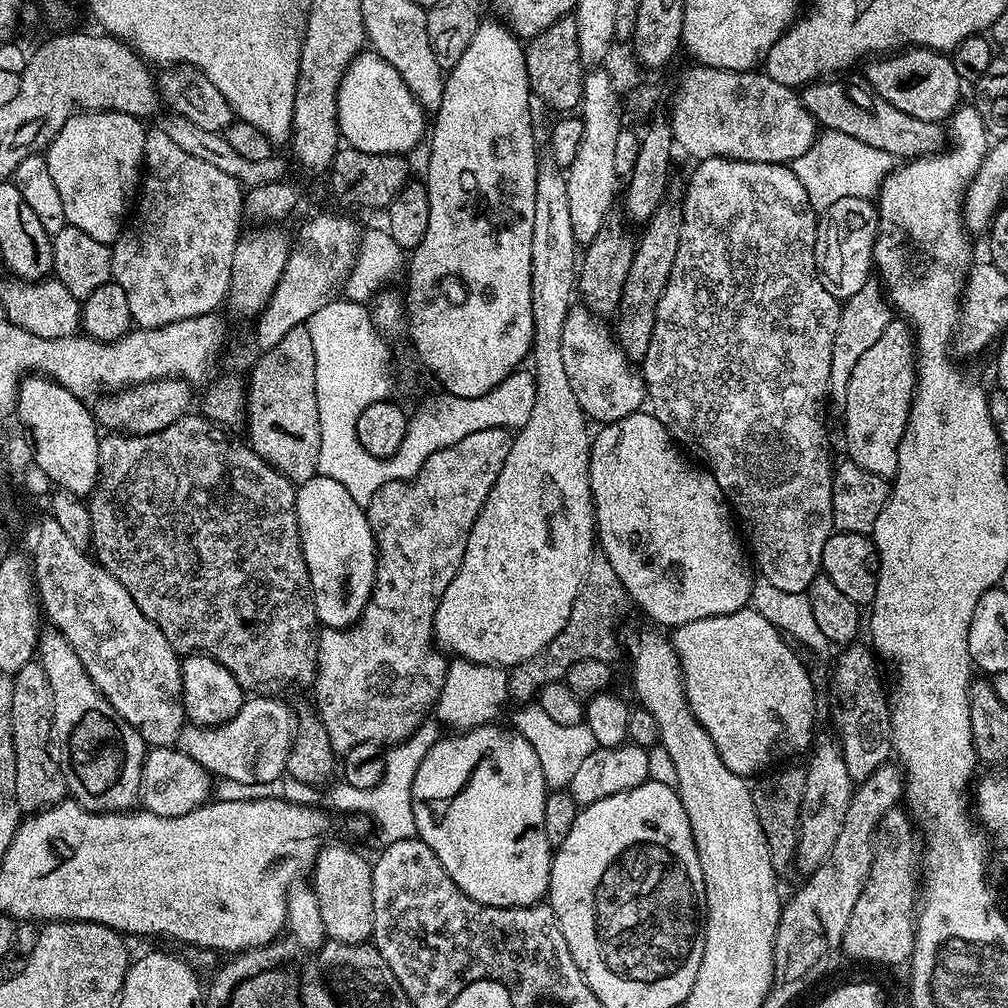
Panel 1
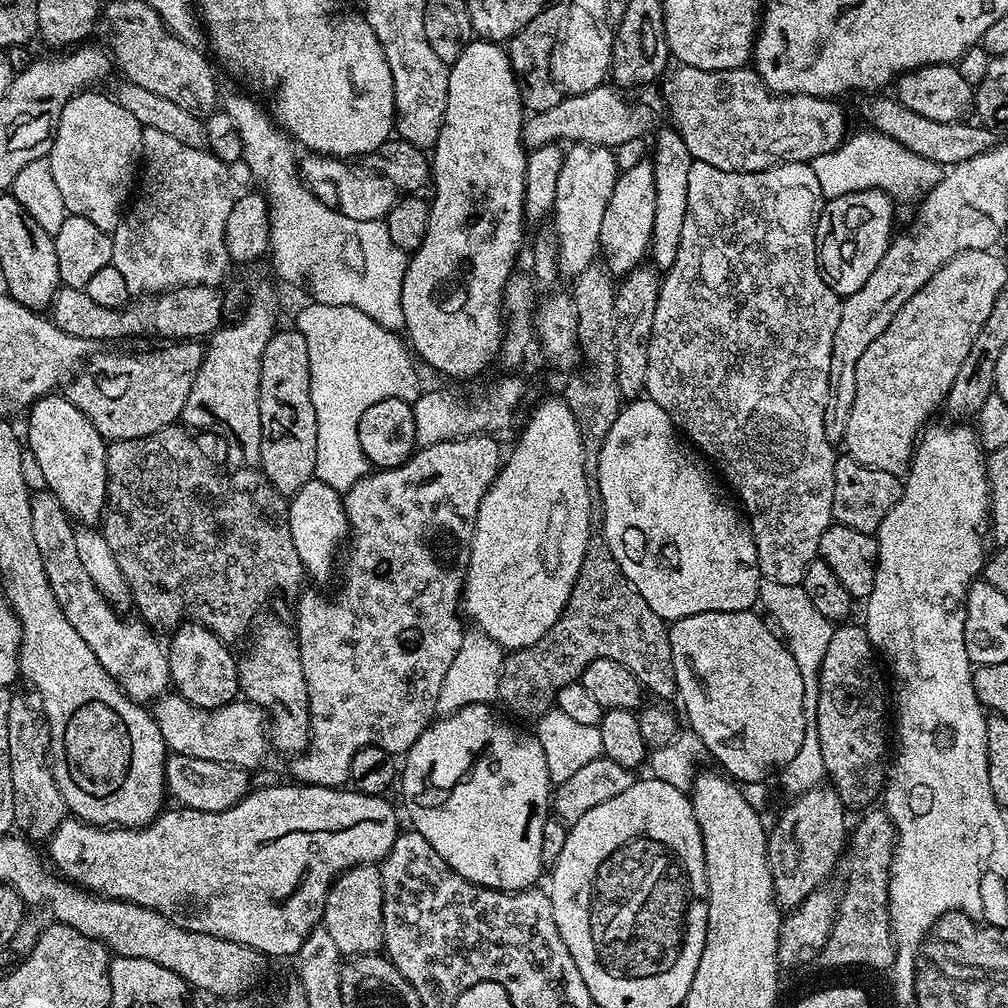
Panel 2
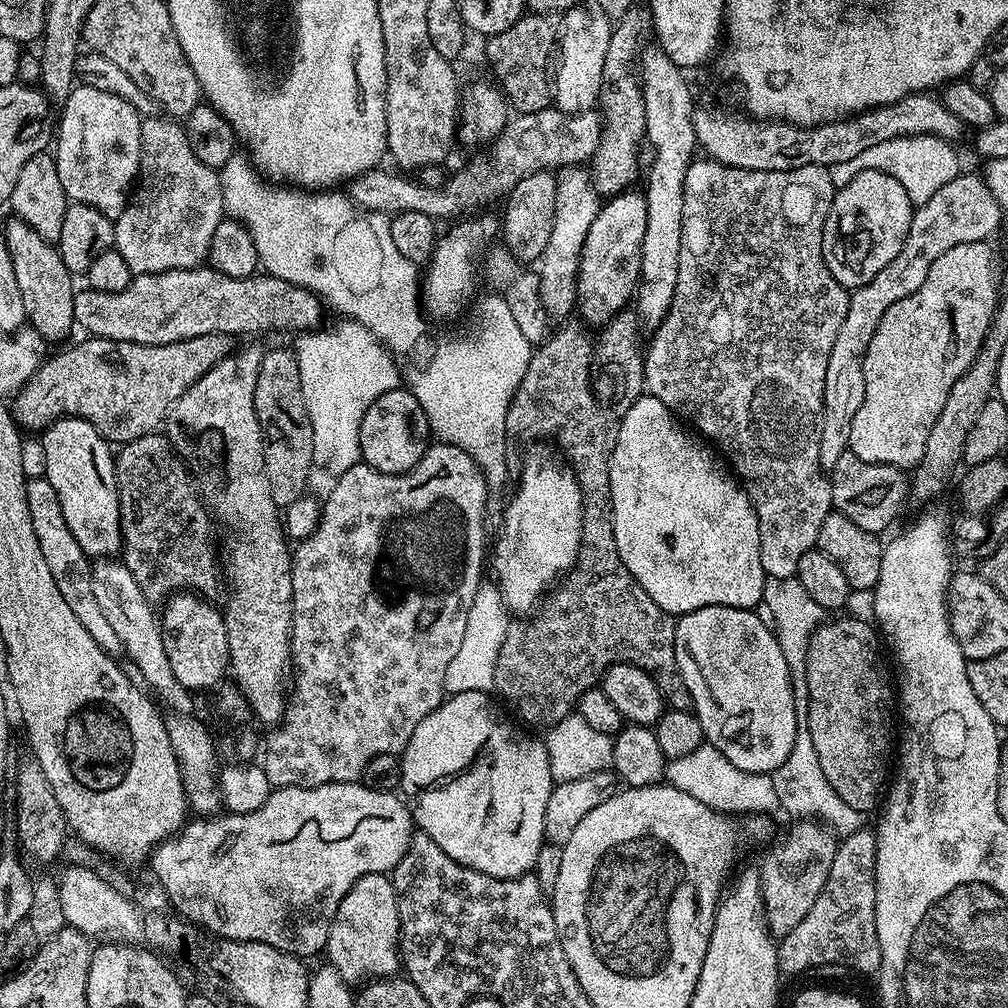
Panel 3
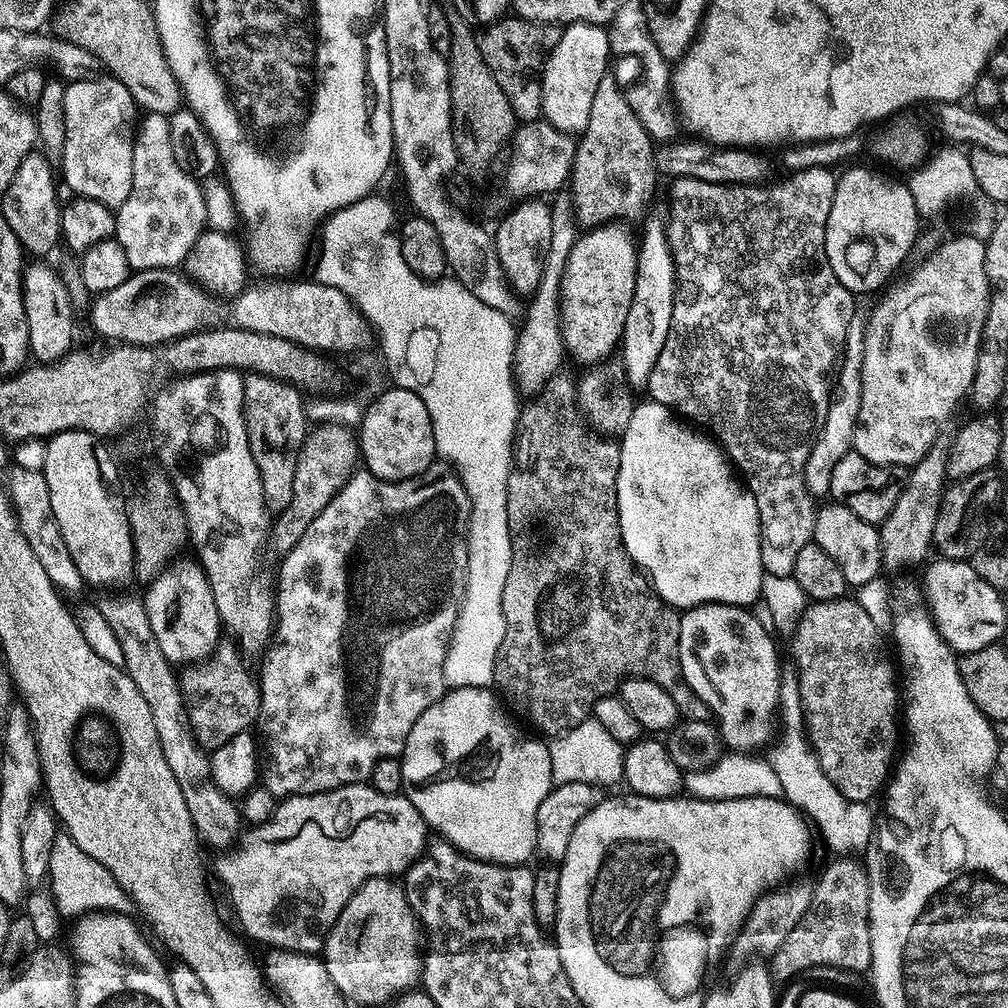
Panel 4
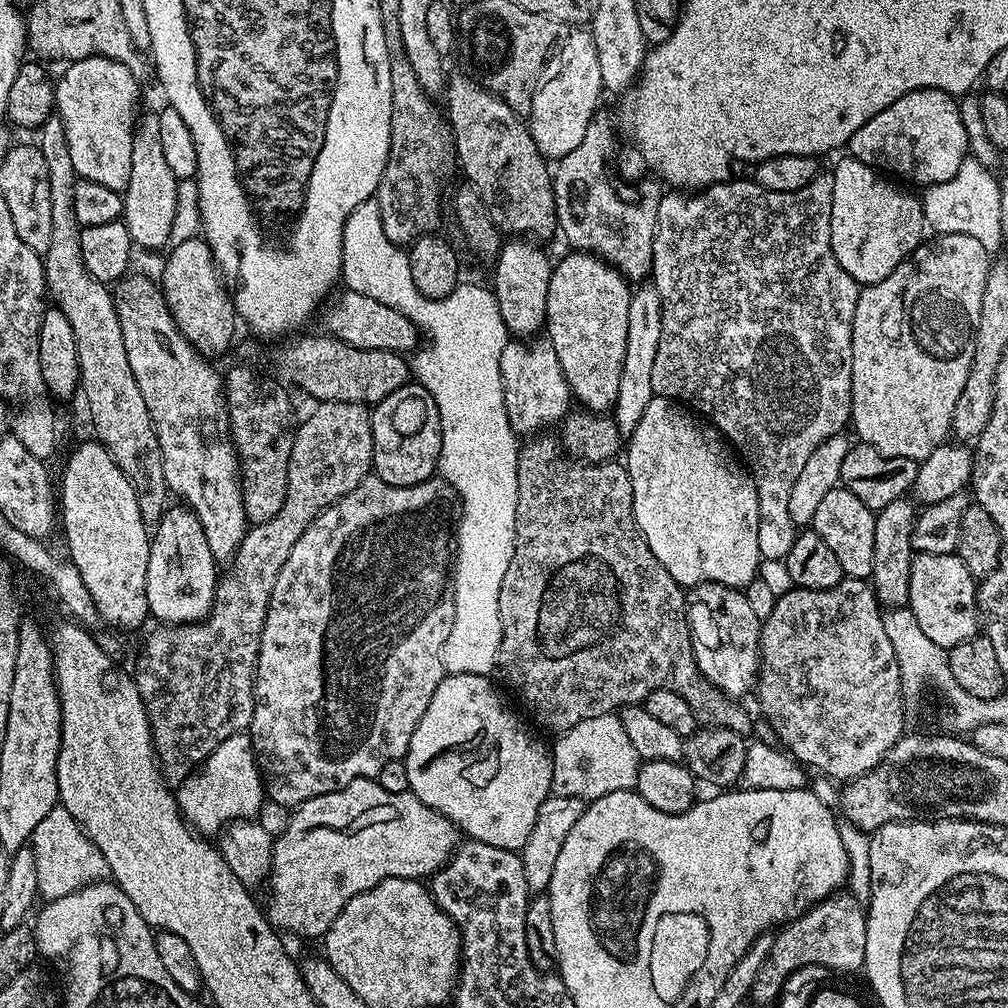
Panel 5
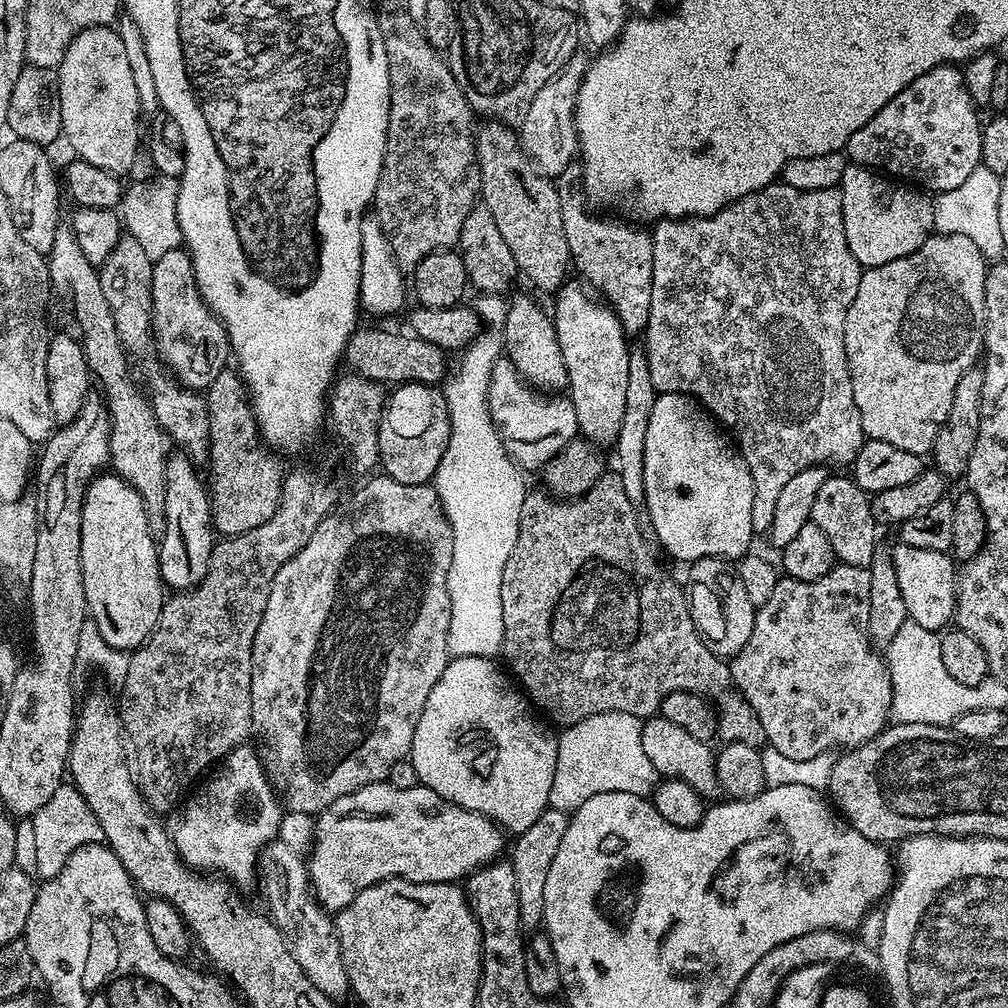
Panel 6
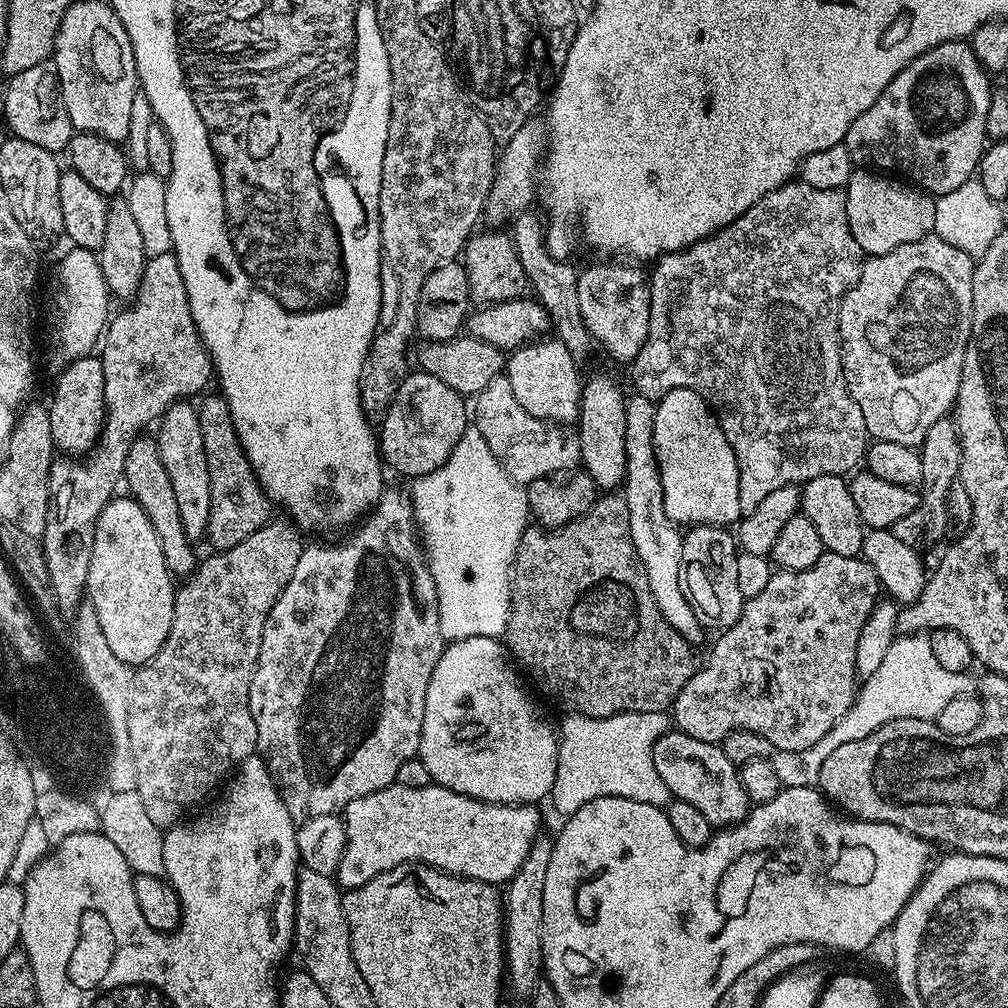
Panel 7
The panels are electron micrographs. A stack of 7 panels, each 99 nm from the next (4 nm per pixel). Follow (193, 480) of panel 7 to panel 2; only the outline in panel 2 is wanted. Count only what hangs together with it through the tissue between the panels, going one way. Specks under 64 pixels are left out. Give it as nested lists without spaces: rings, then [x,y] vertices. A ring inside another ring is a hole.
[[[184,622],[171,633],[172,645],[167,645],[168,674],[175,691],[183,700],[188,700],[196,708],[221,708],[237,699],[240,692],[240,670],[237,657],[227,643],[219,640],[211,629],[199,622]]]

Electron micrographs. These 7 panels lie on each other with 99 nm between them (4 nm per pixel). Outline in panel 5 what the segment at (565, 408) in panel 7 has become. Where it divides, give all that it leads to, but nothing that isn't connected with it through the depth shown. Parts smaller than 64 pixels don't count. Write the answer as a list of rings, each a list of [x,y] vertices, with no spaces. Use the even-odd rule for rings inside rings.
[[[508,238],[503,241],[500,251],[496,253],[494,265],[496,273],[492,276],[490,291],[496,297],[502,322],[509,333],[528,338],[545,327],[546,294],[550,290],[550,274],[553,261],[539,248],[539,243],[528,238]]]

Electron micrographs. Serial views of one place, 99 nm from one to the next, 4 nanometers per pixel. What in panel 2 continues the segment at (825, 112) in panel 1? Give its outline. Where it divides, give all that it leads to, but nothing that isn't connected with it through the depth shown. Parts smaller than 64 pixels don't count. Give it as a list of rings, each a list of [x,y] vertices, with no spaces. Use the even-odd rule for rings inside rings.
[[[873,95],[871,97],[873,100],[864,108],[869,122],[873,124],[869,125],[879,135],[894,138],[894,142],[898,142],[926,158],[936,160],[939,164],[945,166],[961,164],[978,154],[992,151],[998,143],[998,137],[992,133],[995,131],[991,127],[981,126],[979,123],[976,123],[977,125],[970,124],[971,122],[948,124],[946,122],[931,121],[930,118],[923,117],[922,114],[908,109],[906,105],[900,103],[896,98],[883,100],[880,96],[883,95]]]

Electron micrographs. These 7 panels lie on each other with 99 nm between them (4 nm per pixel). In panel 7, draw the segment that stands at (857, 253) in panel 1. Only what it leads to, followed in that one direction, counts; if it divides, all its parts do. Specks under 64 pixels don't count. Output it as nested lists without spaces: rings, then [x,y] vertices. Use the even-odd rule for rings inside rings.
[[[856,170],[848,179],[848,187],[843,189],[843,193],[846,198],[846,218],[850,222],[850,234],[854,234],[854,242],[858,242],[860,251],[865,257],[886,254],[894,250],[894,246],[906,246],[906,242],[918,242],[918,238],[932,232],[935,199],[903,179],[893,178],[876,170]]]

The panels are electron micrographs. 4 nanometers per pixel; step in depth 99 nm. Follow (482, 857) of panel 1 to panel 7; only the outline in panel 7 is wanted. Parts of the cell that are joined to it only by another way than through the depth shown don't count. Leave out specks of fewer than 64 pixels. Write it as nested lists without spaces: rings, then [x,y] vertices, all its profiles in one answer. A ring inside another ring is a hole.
[[[462,638],[451,641],[445,647],[444,653],[438,658],[438,666],[434,666],[434,674],[430,674],[430,686],[426,690],[426,710],[418,753],[419,760],[426,762],[426,770],[430,770],[433,784],[454,790],[463,796],[473,796],[482,802],[494,802],[495,804],[536,804],[543,796],[545,799],[551,793],[554,786],[554,774],[558,774],[558,750],[560,749],[558,732],[553,725],[551,728],[544,721],[543,714],[536,709],[535,702],[528,697],[528,692],[524,689],[519,675],[521,676],[521,673],[514,663],[513,657],[507,647],[497,638]]]

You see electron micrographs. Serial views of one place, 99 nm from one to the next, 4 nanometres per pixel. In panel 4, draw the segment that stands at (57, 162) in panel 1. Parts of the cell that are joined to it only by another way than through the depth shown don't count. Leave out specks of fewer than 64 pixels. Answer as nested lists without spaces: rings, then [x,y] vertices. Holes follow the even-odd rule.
[[[97,74],[89,80],[73,80],[64,89],[66,106],[66,146],[62,184],[76,196],[102,202],[118,209],[130,198],[134,174],[134,142],[138,109],[130,90],[111,74]]]

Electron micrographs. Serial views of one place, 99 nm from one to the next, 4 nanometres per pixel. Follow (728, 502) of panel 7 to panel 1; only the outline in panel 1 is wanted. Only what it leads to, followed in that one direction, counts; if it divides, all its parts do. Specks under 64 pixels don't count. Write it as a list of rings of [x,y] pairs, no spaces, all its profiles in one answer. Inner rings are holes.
[[[641,410],[635,412],[618,422],[603,425],[599,431],[600,433],[597,436],[595,433],[592,440],[592,457],[588,463],[588,477],[590,478],[590,486],[592,487],[592,503],[596,518],[598,544],[599,547],[600,544],[604,547],[601,548],[602,554],[610,562],[610,566],[614,566],[618,578],[624,584],[629,597],[634,601],[635,607],[637,604],[650,619],[657,620],[660,624],[669,624],[669,626],[694,622],[702,618],[710,618],[711,616],[730,614],[731,612],[739,612],[752,599],[754,572],[750,567],[749,557],[742,547],[741,537],[734,527],[734,516],[730,511],[730,505],[724,495],[724,491],[720,489],[718,482],[712,477],[712,473],[703,467],[697,466],[681,451],[677,441],[674,439],[673,433],[670,431],[669,425],[659,415],[653,414],[651,411]]]

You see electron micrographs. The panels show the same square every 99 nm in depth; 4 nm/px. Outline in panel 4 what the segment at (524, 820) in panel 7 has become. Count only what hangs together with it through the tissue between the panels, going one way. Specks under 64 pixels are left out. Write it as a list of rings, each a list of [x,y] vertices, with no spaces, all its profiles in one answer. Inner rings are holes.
[[[367,783],[347,784],[329,792],[281,799],[266,823],[249,827],[235,847],[221,855],[224,857],[217,862],[216,872],[228,887],[232,908],[249,941],[269,944],[272,950],[316,954],[353,894],[376,876],[396,878],[407,872],[429,840],[428,825],[405,796],[387,796]]]

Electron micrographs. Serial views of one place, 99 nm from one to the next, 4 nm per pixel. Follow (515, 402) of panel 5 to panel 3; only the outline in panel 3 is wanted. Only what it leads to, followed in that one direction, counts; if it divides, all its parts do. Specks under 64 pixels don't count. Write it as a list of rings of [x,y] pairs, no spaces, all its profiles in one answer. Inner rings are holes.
[[[587,167],[561,168],[555,173],[555,177],[554,230],[550,230],[550,242],[546,242],[546,250],[540,255],[538,275],[540,298],[545,310],[553,321],[564,322],[573,315],[577,307],[576,279],[580,269],[582,246],[586,242],[586,233],[590,231],[594,218],[600,212],[602,197],[596,193],[596,188],[592,185],[591,171]]]

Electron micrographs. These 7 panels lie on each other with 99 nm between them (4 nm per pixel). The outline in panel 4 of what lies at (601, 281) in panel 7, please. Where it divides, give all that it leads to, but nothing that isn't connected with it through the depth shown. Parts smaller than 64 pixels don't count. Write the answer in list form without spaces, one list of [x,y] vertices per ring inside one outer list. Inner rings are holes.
[[[609,74],[602,78],[602,82],[598,82],[594,102],[590,102],[590,122],[586,122],[586,130],[579,133],[576,140],[576,153],[570,177],[570,199],[572,215],[575,216],[577,225],[584,230],[599,228],[602,224],[628,222],[624,220],[643,221],[649,211],[648,203],[656,192],[658,173],[654,141],[642,126],[642,122],[638,122],[638,114],[630,110],[630,102],[626,102],[626,91],[622,84],[620,88],[614,76]]]

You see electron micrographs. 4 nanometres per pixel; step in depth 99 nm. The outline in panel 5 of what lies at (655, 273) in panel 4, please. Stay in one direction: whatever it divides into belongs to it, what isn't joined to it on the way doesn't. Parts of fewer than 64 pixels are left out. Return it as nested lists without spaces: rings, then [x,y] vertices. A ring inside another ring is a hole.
[[[651,286],[637,287],[630,302],[630,323],[626,326],[626,358],[622,362],[622,379],[618,382],[618,398],[614,409],[614,419],[621,437],[632,435],[638,422],[642,422],[642,414],[646,414],[646,406],[650,406],[652,401],[654,393],[650,377],[654,370],[654,354],[658,354],[658,338],[662,338],[662,310],[656,289]]]

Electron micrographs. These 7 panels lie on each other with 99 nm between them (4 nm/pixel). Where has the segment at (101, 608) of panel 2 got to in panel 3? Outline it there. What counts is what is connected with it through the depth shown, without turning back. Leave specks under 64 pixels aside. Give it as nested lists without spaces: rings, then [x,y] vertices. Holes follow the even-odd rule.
[[[32,478],[26,483],[26,506],[30,506],[30,522],[34,522],[34,538],[38,538],[38,547],[42,549],[42,558],[46,558],[46,566],[54,578],[54,586],[58,586],[58,594],[66,598],[66,606],[74,610],[78,622],[86,626],[90,638],[98,642],[98,646],[109,654],[121,651],[118,634],[106,622],[98,602],[94,602],[94,590],[90,590],[90,560],[78,542],[74,542],[74,534],[70,534],[70,526],[66,526],[66,518],[62,518],[62,506],[58,502],[58,494],[54,494],[54,486],[50,486],[47,478]]]

